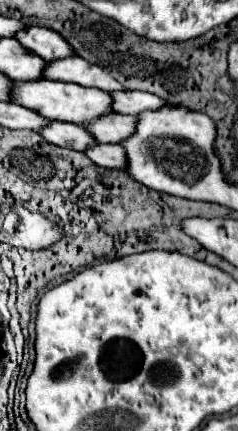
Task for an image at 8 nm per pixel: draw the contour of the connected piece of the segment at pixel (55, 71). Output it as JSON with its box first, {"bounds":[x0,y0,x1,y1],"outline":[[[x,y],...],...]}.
{"bounds":[45,56,125,92],"outline":[[[71,56],[69,60],[53,60],[45,68],[45,76],[59,82],[73,82],[79,86],[93,86],[105,92],[125,90],[123,84],[119,84],[109,72],[99,68],[97,64],[91,64],[79,56]]]}

